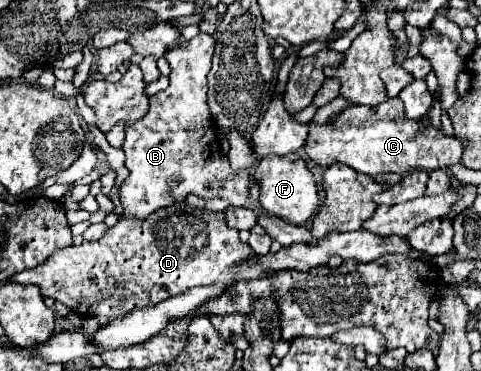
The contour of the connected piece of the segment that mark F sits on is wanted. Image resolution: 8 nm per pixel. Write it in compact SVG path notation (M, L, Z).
M298 153L290 155L266 155L254 175L252 181L260 185L260 205L274 217L280 217L292 225L302 225L306 223L320 207L318 207L318 187L314 183L312 173L308 171L306 163L298 157Z

